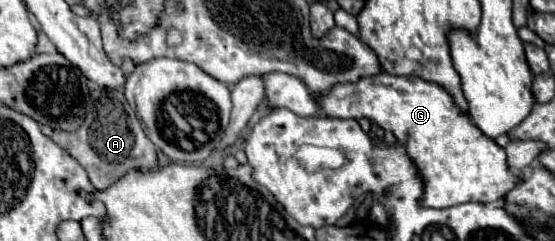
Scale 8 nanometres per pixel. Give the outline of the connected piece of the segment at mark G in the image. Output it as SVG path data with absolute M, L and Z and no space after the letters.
M379 72L379 76L367 76L363 80L357 80L355 84L335 84L335 88L327 92L327 96L323 94L315 96L323 100L323 112L319 112L319 116L353 118L353 120L367 118L385 132L393 132L397 144L403 144L407 148L407 156L419 170L419 176L423 176L423 196L419 198L419 202L427 208L449 208L467 202L481 202L481 204L499 202L519 182L519 178L513 176L507 168L505 150L497 146L491 138L487 138L469 120L469 116L465 116L453 104L453 98L435 82L425 82L417 76L393 76L387 72Z

